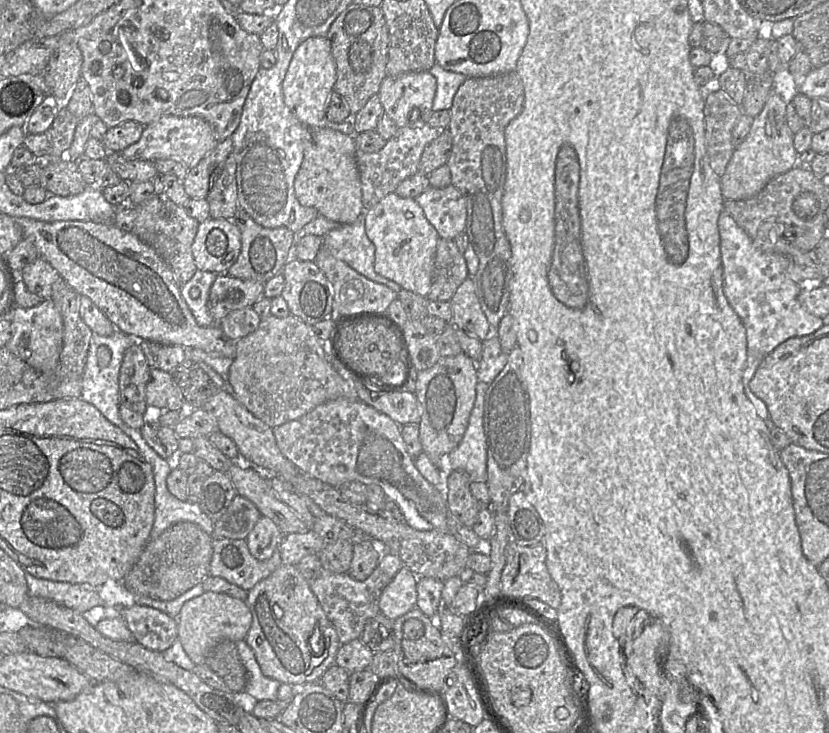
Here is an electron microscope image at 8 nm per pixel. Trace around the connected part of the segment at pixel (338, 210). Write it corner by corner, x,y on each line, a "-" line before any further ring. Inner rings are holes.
325,126
311,129
310,145
294,179
297,200
312,207
330,221
341,224
355,222
364,214
360,173
356,162
354,136

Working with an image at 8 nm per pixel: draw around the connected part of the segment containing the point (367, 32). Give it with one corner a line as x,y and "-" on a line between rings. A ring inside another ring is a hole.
350,4
331,24
326,37
330,41
336,64
337,78
333,91
346,100
351,114
356,114
379,92
380,85
387,76
390,38
381,8

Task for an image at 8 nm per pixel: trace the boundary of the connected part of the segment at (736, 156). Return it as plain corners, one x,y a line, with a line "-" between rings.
771,92
761,113
754,117
745,140
738,145
720,177
724,199
743,200
756,196
773,178
797,165
798,153
794,147
794,134
786,120
786,104
775,92

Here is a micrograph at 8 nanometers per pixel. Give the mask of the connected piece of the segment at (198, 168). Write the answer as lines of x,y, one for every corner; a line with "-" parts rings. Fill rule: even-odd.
230,137
220,140
196,166
188,169
182,182
186,194
191,198
206,198
213,181
232,151
233,143

